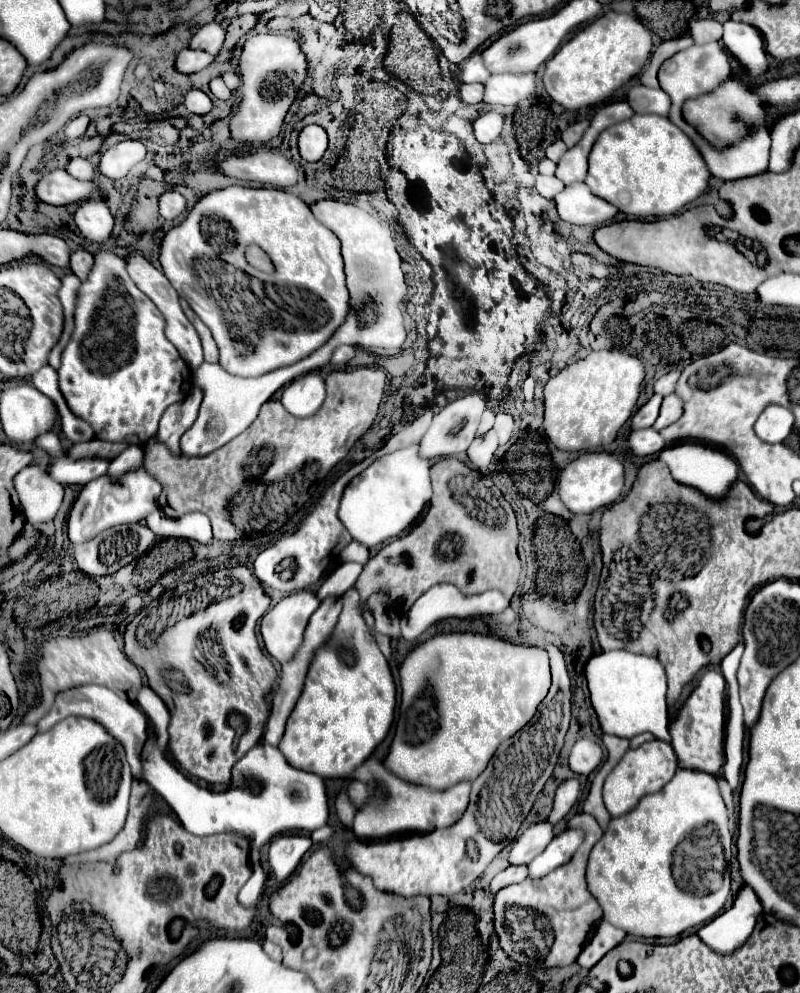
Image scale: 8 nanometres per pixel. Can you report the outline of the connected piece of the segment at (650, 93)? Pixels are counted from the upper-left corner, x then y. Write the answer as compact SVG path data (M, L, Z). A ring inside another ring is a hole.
M634 85L628 91L626 99L628 99L628 105L634 109L634 113L656 113L666 117L670 111L670 97L660 89Z

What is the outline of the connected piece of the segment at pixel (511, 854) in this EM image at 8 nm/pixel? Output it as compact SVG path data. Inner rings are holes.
M542 821L532 827L528 827L510 847L508 851L508 863L510 865L528 865L538 853L546 849L546 845L552 839L552 825Z

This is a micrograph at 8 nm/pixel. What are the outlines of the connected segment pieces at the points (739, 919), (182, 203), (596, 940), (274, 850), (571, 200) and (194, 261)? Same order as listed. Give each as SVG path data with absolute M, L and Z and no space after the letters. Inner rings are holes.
M744 887L734 905L714 917L708 925L700 927L696 935L712 951L720 955L732 955L750 937L760 911L762 905L758 903L756 895L748 887Z
M166 191L160 197L160 215L164 219L176 219L186 209L186 199L176 191Z
M606 921L596 923L588 943L584 945L580 957L578 957L578 965L584 969L592 969L610 949L614 949L618 943L622 943L622 939L626 937L626 933L618 927L612 927Z
M282 835L270 841L268 861L278 881L284 881L296 871L302 855L310 849L310 845L312 839L308 835Z
M586 183L566 185L562 193L554 197L560 219L574 225L592 225L598 227L610 221L618 209L608 201L590 193Z
M230 185L226 189L204 195L190 209L188 217L164 235L160 245L160 263L178 295L188 301L194 313L198 313L198 317L214 333L214 341L220 351L218 363L230 375L256 377L304 359L330 339L330 335L342 325L346 313L350 311L338 237L312 215L310 207L300 197L280 189L248 189ZM208 217L226 221L230 231L234 231L234 243L232 237L228 237L228 241L214 241L214 235L206 231ZM248 245L258 245L262 251L266 251L274 263L274 273L250 271L248 275L252 277L252 283L238 283L236 273L230 269L238 267L242 249Z

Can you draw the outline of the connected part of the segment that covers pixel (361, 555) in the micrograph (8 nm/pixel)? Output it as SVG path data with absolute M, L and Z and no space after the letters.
M348 543L342 553L340 553L340 561L354 561L361 564L366 564L370 558L369 550L362 547L360 543Z

